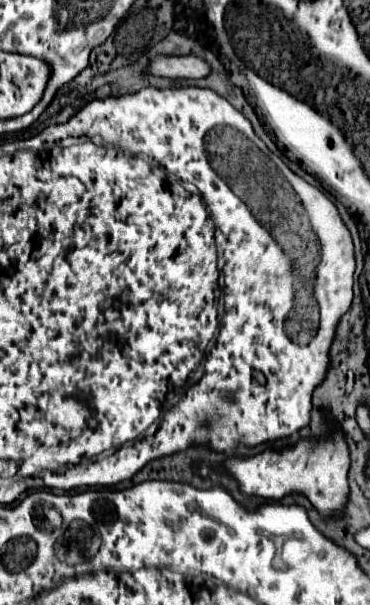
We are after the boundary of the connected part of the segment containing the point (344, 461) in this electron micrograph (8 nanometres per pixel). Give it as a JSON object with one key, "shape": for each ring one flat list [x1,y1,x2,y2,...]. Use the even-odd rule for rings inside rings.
{"shape":[[340,429,332,431,330,437,322,441,300,441,296,447,284,451,268,449,254,457,232,457,224,465,240,483,240,491,244,495,258,495,278,501,288,493,304,493,322,515,342,515,348,501,346,473,350,467,350,457]]}

